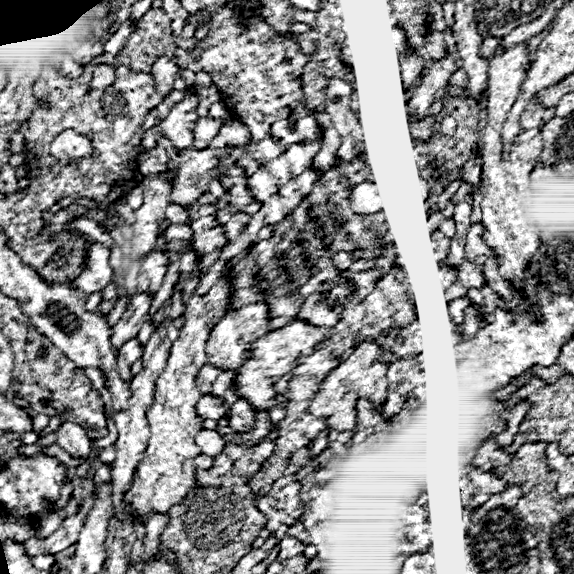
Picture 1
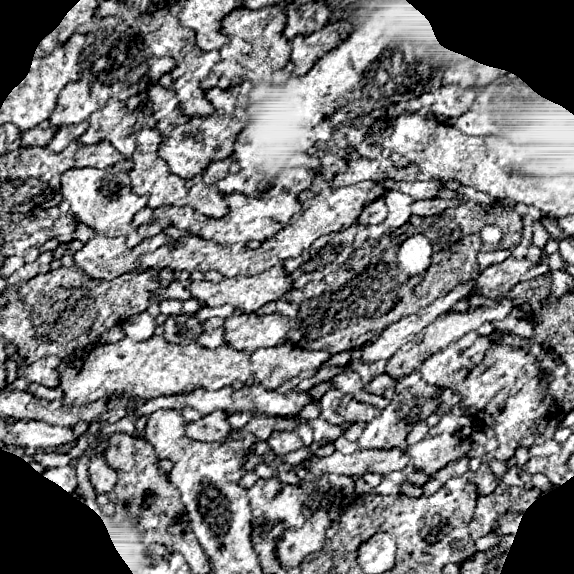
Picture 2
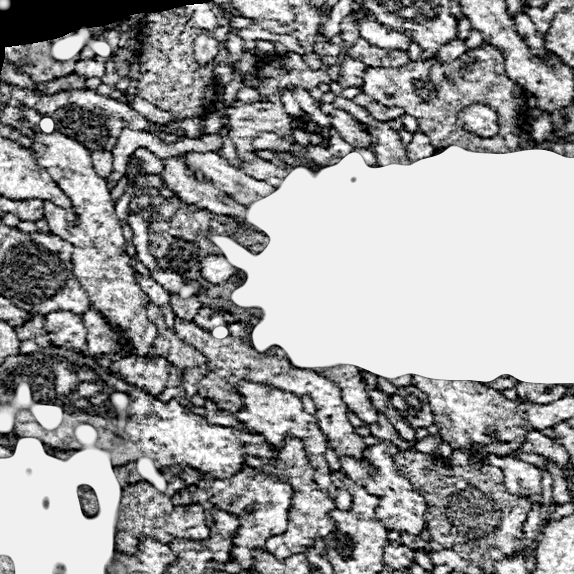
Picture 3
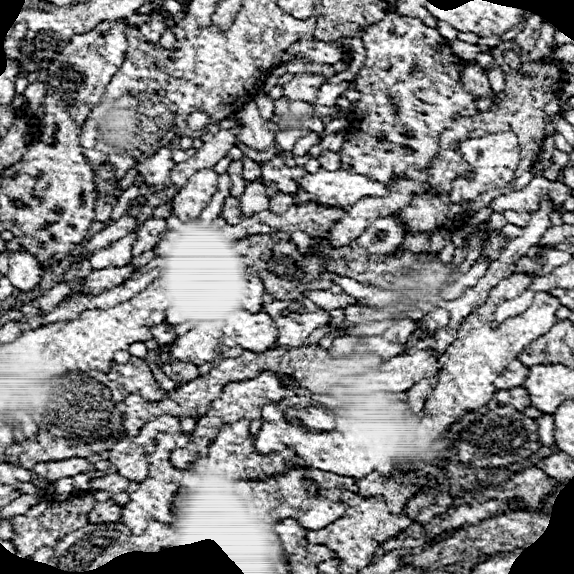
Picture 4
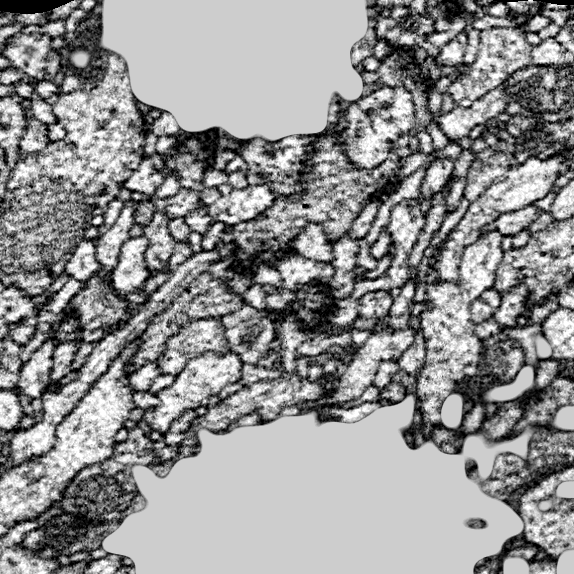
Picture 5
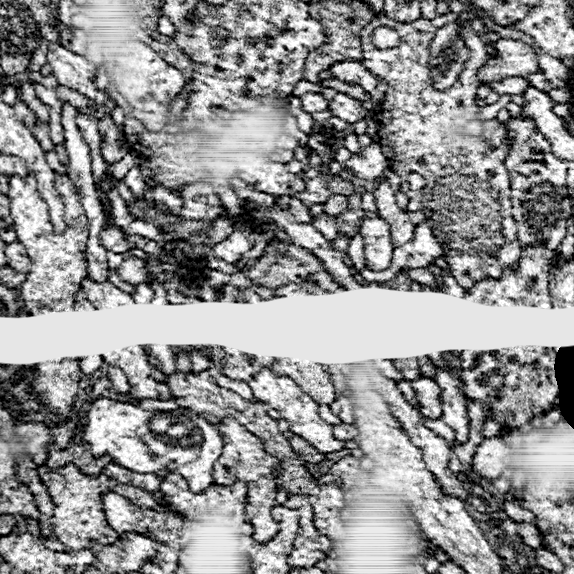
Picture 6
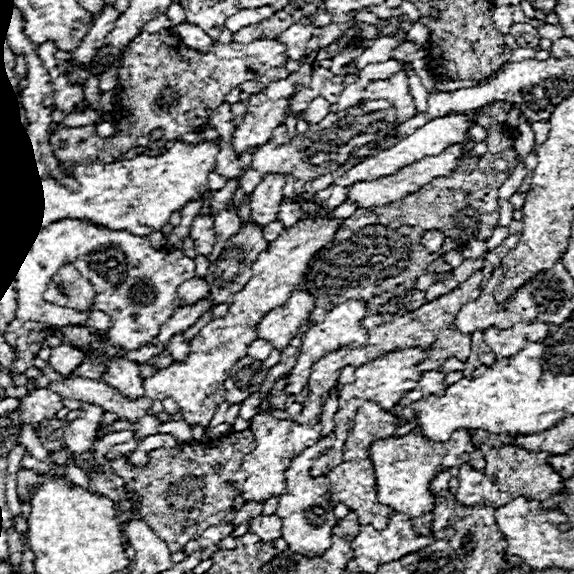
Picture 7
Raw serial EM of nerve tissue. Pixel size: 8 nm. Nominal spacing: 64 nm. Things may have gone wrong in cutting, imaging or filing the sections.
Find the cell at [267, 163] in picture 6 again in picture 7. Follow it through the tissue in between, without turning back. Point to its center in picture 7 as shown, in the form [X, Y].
[438, 134]

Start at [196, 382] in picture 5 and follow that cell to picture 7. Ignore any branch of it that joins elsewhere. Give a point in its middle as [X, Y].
[341, 327]

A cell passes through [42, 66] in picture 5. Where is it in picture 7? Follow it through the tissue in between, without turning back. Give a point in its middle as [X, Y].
[49, 13]

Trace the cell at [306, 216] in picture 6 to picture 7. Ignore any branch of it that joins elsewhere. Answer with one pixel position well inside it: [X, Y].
[289, 214]

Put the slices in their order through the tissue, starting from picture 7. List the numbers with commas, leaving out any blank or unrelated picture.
7, 3, 2, 1, 4, 6, 5

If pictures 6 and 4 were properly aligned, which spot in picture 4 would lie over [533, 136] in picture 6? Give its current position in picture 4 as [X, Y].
[116, 23]

